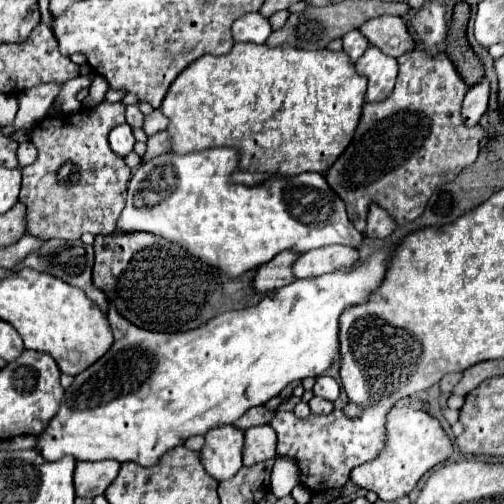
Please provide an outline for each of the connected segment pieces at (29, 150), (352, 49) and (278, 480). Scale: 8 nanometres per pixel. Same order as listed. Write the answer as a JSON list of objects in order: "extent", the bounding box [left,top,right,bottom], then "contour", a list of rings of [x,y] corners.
[{"extent":[18,141,38,169],"contour":[[[30,141],[20,143],[20,147],[18,147],[18,163],[20,163],[20,169],[26,167],[26,165],[30,165],[36,159],[36,155],[38,153],[36,153],[36,149],[34,149],[34,145]]]},{"extent":[342,31,368,63],"contour":[[[350,31],[350,33],[346,33],[344,37],[342,37],[342,43],[344,43],[344,51],[350,55],[350,61],[352,63],[356,63],[360,57],[362,57],[362,53],[368,49],[368,41],[366,41],[366,37],[362,37],[362,33],[360,31]]]},{"extent":[270,457,300,499],"contour":[[[276,457],[274,469],[272,469],[272,485],[270,491],[280,499],[290,495],[290,491],[300,483],[300,467],[290,457]]]}]

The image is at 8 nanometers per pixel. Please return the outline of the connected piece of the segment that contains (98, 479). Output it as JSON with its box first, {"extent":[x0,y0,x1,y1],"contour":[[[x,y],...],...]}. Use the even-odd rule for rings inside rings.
{"extent":[74,461,120,497],"contour":[[[78,461],[74,471],[74,487],[78,497],[96,497],[116,479],[120,471],[118,461]]]}

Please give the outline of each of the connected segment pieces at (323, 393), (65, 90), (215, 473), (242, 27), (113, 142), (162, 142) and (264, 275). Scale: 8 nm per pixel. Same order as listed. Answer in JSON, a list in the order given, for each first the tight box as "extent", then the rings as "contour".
[{"extent":[314,375,340,401],"contour":[[[324,375],[324,377],[318,377],[316,379],[316,385],[314,385],[314,395],[320,395],[324,399],[330,399],[330,401],[336,401],[340,397],[340,385],[336,379]]]},{"extent":[56,75,90,113],"contour":[[[80,75],[74,79],[68,79],[66,83],[60,85],[60,93],[56,97],[56,103],[60,105],[60,111],[64,113],[74,113],[80,109],[80,101],[76,99],[76,93],[84,87],[90,85],[90,75]]]},{"extent":[200,425,244,481],"contour":[[[222,425],[206,433],[206,443],[200,449],[200,461],[208,475],[216,481],[232,479],[242,469],[244,433],[232,425]]]},{"extent":[232,11,272,43],"contour":[[[252,11],[234,21],[232,33],[234,33],[234,41],[264,43],[270,37],[272,27],[268,17],[264,17],[260,11]]]},{"extent":[110,123,134,157],"contour":[[[128,123],[118,125],[118,127],[112,129],[112,133],[110,133],[110,147],[120,157],[126,157],[128,153],[132,153],[132,149],[134,149],[134,135],[132,135],[132,129],[130,129]]]},{"extent":[142,131,170,161],"contour":[[[166,131],[156,133],[154,137],[148,137],[146,143],[148,143],[148,149],[146,149],[142,161],[150,161],[150,159],[154,159],[154,157],[166,153],[166,151],[170,151],[170,141],[168,141],[168,133]]]},{"extent":[252,251,298,293],"contour":[[[282,251],[272,261],[260,265],[256,269],[252,287],[258,293],[266,293],[266,291],[272,291],[272,289],[288,285],[294,279],[294,275],[290,273],[290,265],[296,261],[296,257],[298,255],[294,251]]]}]

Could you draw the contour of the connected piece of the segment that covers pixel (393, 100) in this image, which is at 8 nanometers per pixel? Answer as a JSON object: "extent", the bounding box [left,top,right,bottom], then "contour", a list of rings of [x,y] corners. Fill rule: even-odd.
{"extent":[324,49,486,231],"contour":[[[420,49],[404,53],[398,57],[398,81],[392,95],[380,103],[366,103],[360,115],[358,129],[354,139],[346,147],[346,151],[334,161],[334,165],[324,173],[330,189],[338,193],[344,201],[348,219],[352,225],[362,231],[366,227],[366,215],[372,203],[380,205],[398,225],[406,221],[414,221],[426,207],[428,199],[432,197],[434,189],[444,183],[450,183],[458,177],[458,173],[470,167],[478,157],[478,143],[486,137],[486,131],[476,125],[474,129],[466,129],[460,119],[460,105],[466,95],[466,85],[458,77],[458,71],[448,61],[446,53],[442,57],[426,57]]]}

